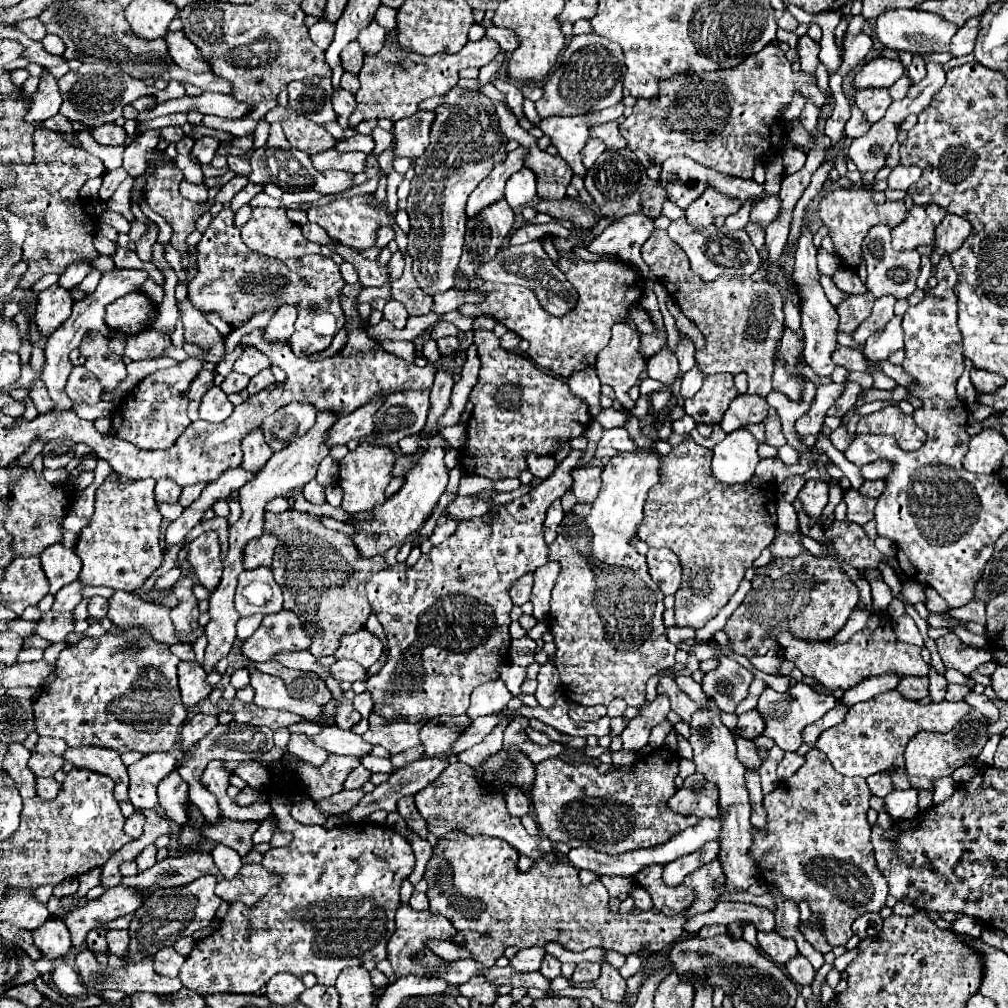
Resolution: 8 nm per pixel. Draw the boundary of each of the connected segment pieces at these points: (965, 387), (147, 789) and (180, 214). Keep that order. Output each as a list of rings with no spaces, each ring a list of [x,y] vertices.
[[[964,357],[964,359],[965,370],[958,379],[956,388],[959,399],[964,401],[966,405],[971,405],[972,403],[976,402],[976,395],[978,392],[970,380],[970,372],[973,368],[973,363],[967,357]]]
[[[148,753],[138,763],[128,765],[128,797],[136,809],[154,809],[158,805],[156,787],[176,767],[172,753]]]
[[[150,153],[148,155],[148,165],[150,163],[156,163],[156,171],[152,173],[152,177],[148,179],[148,183],[146,183],[146,193],[144,193],[144,197],[146,197],[146,203],[148,203],[148,207],[150,209],[154,209],[158,215],[162,215],[170,225],[172,225],[172,229],[174,229],[174,235],[172,235],[172,241],[170,241],[170,245],[174,247],[174,249],[178,249],[182,255],[184,255],[184,259],[182,259],[182,265],[188,269],[190,267],[190,253],[188,253],[188,249],[186,249],[186,243],[184,243],[184,239],[186,239],[186,235],[190,233],[190,231],[194,231],[194,223],[196,223],[196,219],[204,213],[204,211],[208,211],[208,207],[212,205],[212,201],[210,203],[192,203],[192,201],[186,201],[180,193],[178,193],[178,185],[180,185],[180,181],[184,179],[184,175],[182,175],[182,171],[176,167],[176,165],[172,165],[172,163],[158,163],[156,161],[156,157],[154,157],[154,153]]]

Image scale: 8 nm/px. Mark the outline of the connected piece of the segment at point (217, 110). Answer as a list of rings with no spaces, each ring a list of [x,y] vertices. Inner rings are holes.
[[[202,93],[196,97],[184,95],[180,99],[170,99],[170,101],[156,105],[154,109],[146,109],[146,111],[138,113],[136,121],[150,121],[150,119],[170,115],[176,111],[184,111],[184,113],[200,111],[202,115],[218,115],[224,119],[242,119],[244,113],[248,113],[248,105],[238,103],[232,95],[220,95],[220,93]]]

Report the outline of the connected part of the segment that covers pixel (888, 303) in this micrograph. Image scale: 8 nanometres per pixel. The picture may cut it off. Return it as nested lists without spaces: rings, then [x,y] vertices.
[[[880,297],[880,299],[876,299],[872,315],[852,333],[854,341],[862,345],[872,333],[876,333],[880,327],[884,327],[894,317],[894,303],[896,303],[894,297]]]

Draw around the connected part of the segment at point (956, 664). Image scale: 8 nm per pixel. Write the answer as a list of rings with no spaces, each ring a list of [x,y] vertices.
[[[954,633],[936,639],[936,645],[946,669],[956,669],[964,675],[970,675],[978,665],[992,659],[988,649],[974,649],[970,645],[964,645]]]

